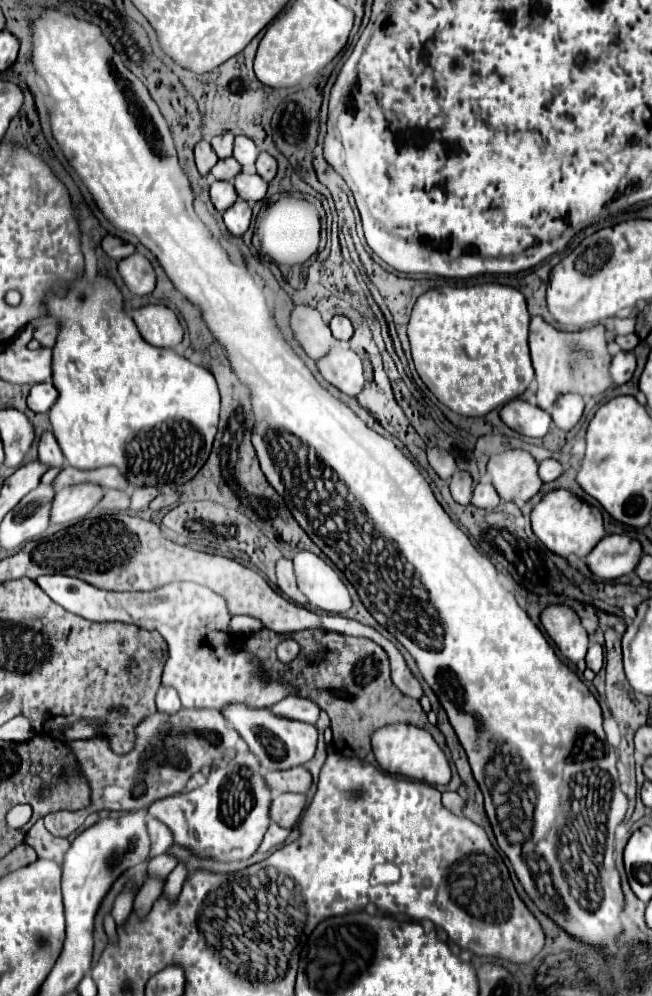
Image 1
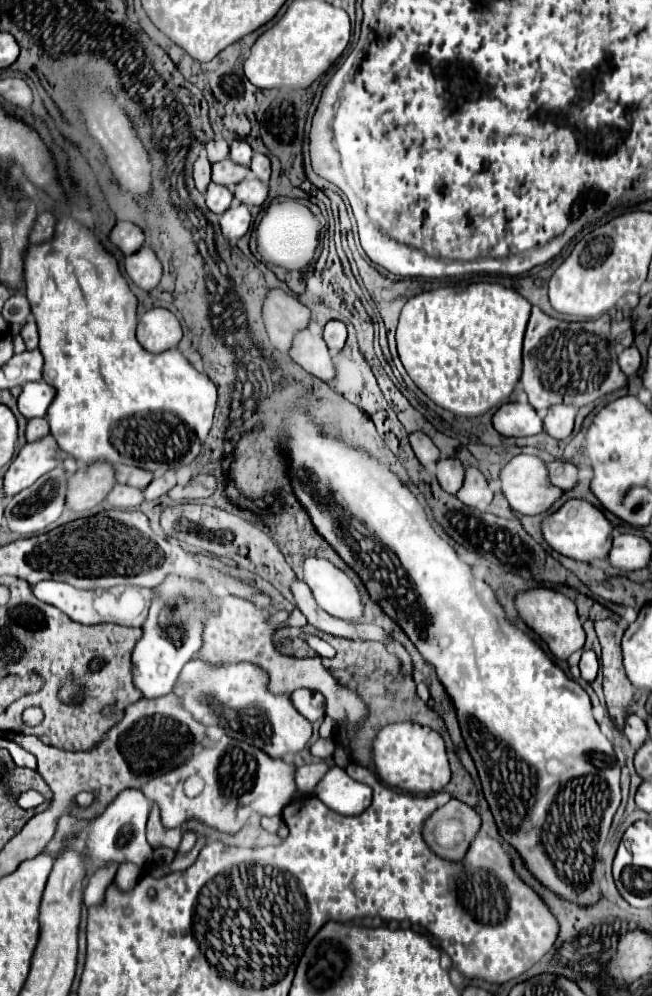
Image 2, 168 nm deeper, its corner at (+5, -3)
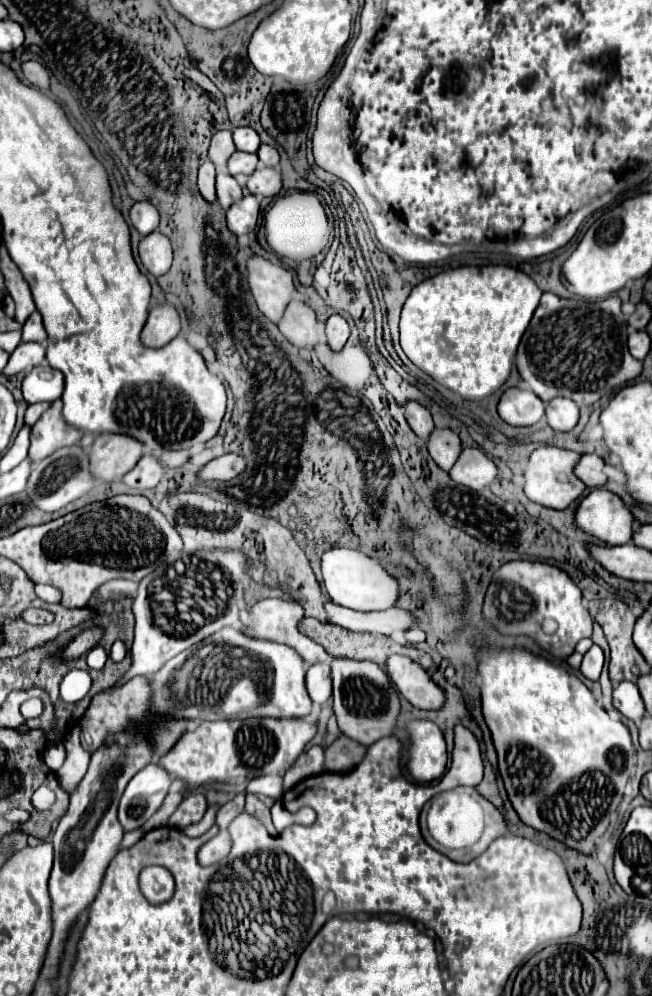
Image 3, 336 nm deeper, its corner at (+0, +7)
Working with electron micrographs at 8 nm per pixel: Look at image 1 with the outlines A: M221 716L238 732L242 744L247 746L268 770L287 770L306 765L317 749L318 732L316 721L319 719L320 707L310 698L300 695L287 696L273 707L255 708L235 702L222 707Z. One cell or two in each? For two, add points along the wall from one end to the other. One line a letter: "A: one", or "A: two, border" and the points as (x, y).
A: two, border (273, 707), (272, 710), (277, 715), (314, 724)

